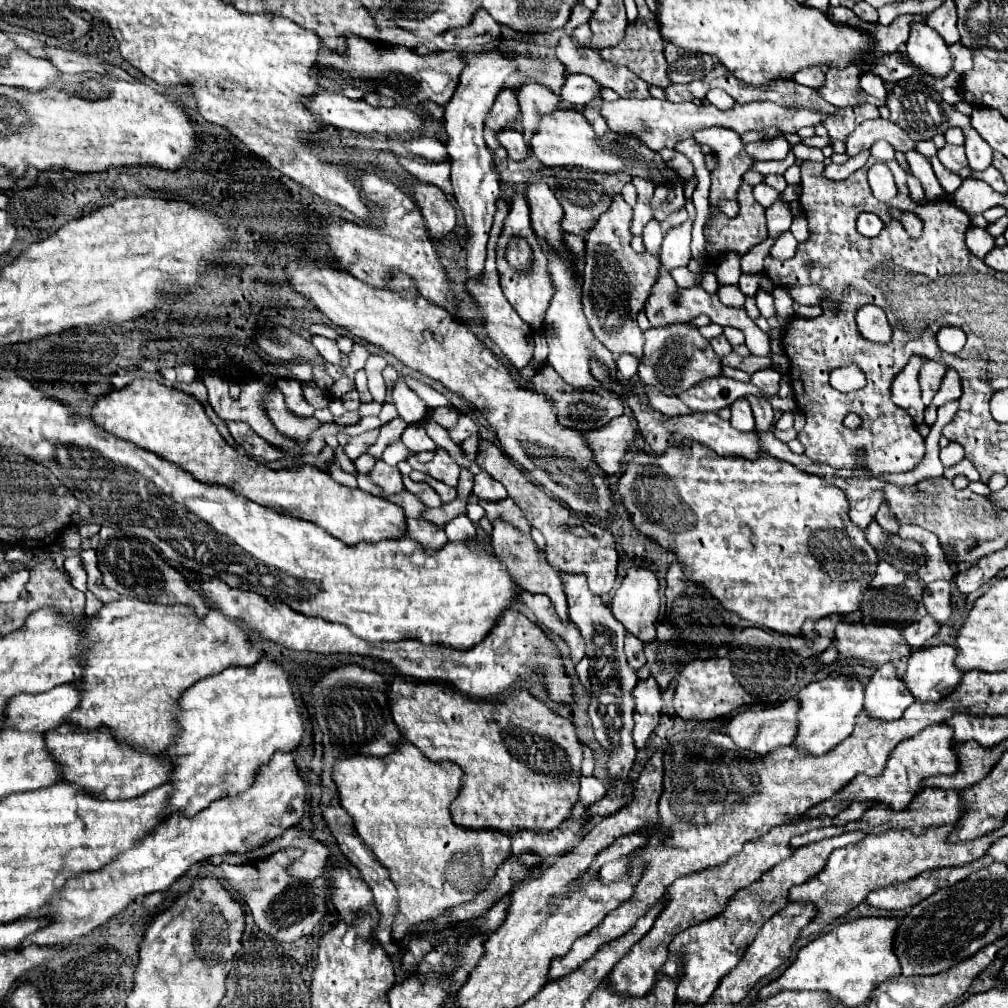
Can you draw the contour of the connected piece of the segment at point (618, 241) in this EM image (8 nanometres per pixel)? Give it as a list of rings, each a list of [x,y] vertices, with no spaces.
[[[613,195],[613,201],[609,209],[597,219],[595,227],[587,235],[587,253],[585,253],[585,271],[583,271],[583,307],[587,321],[595,333],[595,337],[615,355],[633,355],[637,359],[643,357],[643,333],[637,325],[637,313],[643,309],[645,301],[651,295],[651,287],[659,277],[661,269],[661,257],[653,255],[649,251],[635,253],[629,245],[631,233],[629,233],[629,223],[631,223],[631,207],[623,201],[621,195]]]

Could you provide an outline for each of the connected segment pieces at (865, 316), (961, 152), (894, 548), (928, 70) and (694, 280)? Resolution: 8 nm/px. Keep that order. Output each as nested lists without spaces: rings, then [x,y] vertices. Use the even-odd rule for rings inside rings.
[[[865,305],[857,311],[857,327],[865,339],[875,343],[887,343],[893,335],[885,311],[875,305]]]
[[[945,145],[943,149],[939,149],[937,153],[939,161],[953,173],[959,173],[959,169],[967,167],[967,157],[965,157],[965,149],[957,147],[957,145]]]
[[[871,521],[865,529],[865,539],[877,551],[881,561],[891,563],[905,575],[915,575],[921,565],[925,565],[925,549],[917,541],[901,539],[897,533],[887,533],[877,521]]]
[[[913,23],[907,41],[907,57],[921,73],[933,79],[943,79],[953,71],[953,55],[941,41],[941,35],[925,23]]]
[[[677,267],[677,269],[673,269],[671,271],[671,277],[675,279],[675,283],[681,287],[681,285],[685,285],[685,287],[695,287],[695,285],[699,285],[701,283],[701,275],[693,275],[687,267]]]

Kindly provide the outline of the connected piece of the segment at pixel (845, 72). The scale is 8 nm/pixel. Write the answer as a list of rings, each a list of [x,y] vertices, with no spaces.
[[[851,63],[843,69],[829,67],[825,73],[825,83],[817,91],[825,101],[829,101],[835,107],[857,105],[857,101],[853,101],[855,93],[861,91],[857,63]]]

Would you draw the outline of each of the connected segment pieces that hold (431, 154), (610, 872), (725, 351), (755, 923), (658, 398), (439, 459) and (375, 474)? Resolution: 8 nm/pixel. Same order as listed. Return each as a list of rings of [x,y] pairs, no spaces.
[[[413,135],[409,139],[409,153],[417,155],[417,157],[423,157],[427,161],[433,161],[433,163],[441,163],[441,161],[449,161],[449,153],[445,149],[445,145],[435,139],[435,137],[427,137],[427,135]]]
[[[625,859],[611,861],[601,867],[601,881],[617,881],[617,877],[621,877],[621,873],[625,873]]]
[[[719,335],[719,337],[711,339],[711,345],[713,345],[713,349],[715,349],[715,353],[717,353],[719,357],[729,355],[729,353],[733,351],[733,349],[731,349],[731,343],[725,339],[725,335]]]
[[[849,831],[849,833],[837,835],[837,837],[829,837],[829,839],[799,847],[789,859],[781,861],[779,865],[775,865],[773,869],[763,873],[763,877],[759,881],[741,889],[741,893],[737,893],[737,897],[733,897],[733,901],[729,901],[729,909],[725,909],[725,913],[721,913],[721,917],[717,917],[713,921],[697,923],[697,925],[689,927],[685,933],[677,935],[669,947],[673,959],[671,957],[667,959],[667,965],[663,965],[661,975],[665,973],[665,975],[673,977],[673,973],[677,971],[677,961],[683,961],[685,973],[677,985],[679,1003],[693,1001],[697,1007],[701,1007],[711,997],[711,993],[717,989],[719,981],[743,959],[747,947],[753,943],[753,937],[763,927],[763,923],[767,919],[771,919],[777,911],[787,907],[789,889],[793,885],[801,885],[801,883],[809,881],[811,877],[815,877],[817,873],[821,873],[825,869],[825,863],[829,859],[831,851],[835,851],[839,847],[857,845],[863,837],[865,837],[863,831]]]
[[[643,387],[643,389],[645,389],[645,395],[647,395],[647,403],[649,403],[655,411],[659,411],[659,413],[663,413],[663,415],[667,415],[667,417],[691,413],[691,411],[685,407],[685,403],[679,401],[679,397],[667,397],[667,395],[663,395],[661,391],[657,391],[657,389],[653,389],[653,387]]]
[[[439,449],[435,453],[435,459],[431,463],[421,463],[413,457],[407,459],[407,463],[417,471],[427,471],[431,473],[431,477],[435,477],[437,481],[449,485],[449,487],[457,487],[457,479],[459,479],[459,465],[449,457],[449,453],[445,453],[443,449]]]
[[[379,459],[374,468],[370,472],[371,481],[375,485],[379,485],[385,493],[399,493],[403,489],[401,483],[401,473],[397,471],[397,467],[387,465],[385,461]]]

